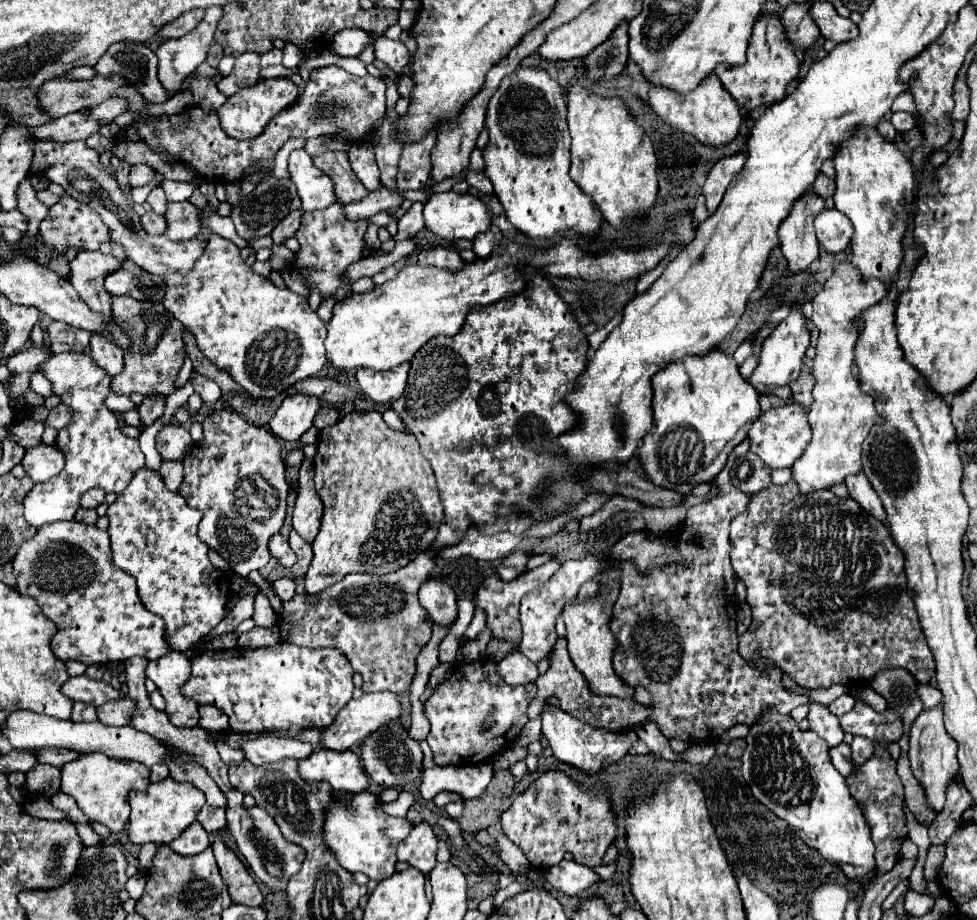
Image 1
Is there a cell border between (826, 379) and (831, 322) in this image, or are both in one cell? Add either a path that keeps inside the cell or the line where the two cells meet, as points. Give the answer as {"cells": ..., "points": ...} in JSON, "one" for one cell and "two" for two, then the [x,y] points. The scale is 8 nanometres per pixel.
{"cells":"one","points":[[830,351]]}

